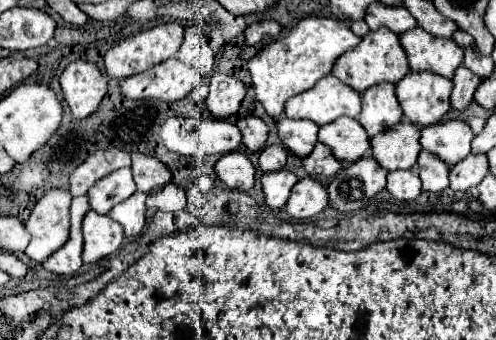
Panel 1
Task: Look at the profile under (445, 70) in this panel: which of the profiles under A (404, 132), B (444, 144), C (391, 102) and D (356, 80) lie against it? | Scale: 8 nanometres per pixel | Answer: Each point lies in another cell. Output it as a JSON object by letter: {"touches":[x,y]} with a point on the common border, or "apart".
{"A":"apart","B":"apart","C":"apart","D":{"touches":[405,52]}}

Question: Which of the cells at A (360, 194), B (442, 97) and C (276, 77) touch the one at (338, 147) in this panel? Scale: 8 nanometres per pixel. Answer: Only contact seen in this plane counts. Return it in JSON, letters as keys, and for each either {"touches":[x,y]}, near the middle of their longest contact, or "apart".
{"A":{"touches":[357,160]},"B":"apart","C":"apart"}

